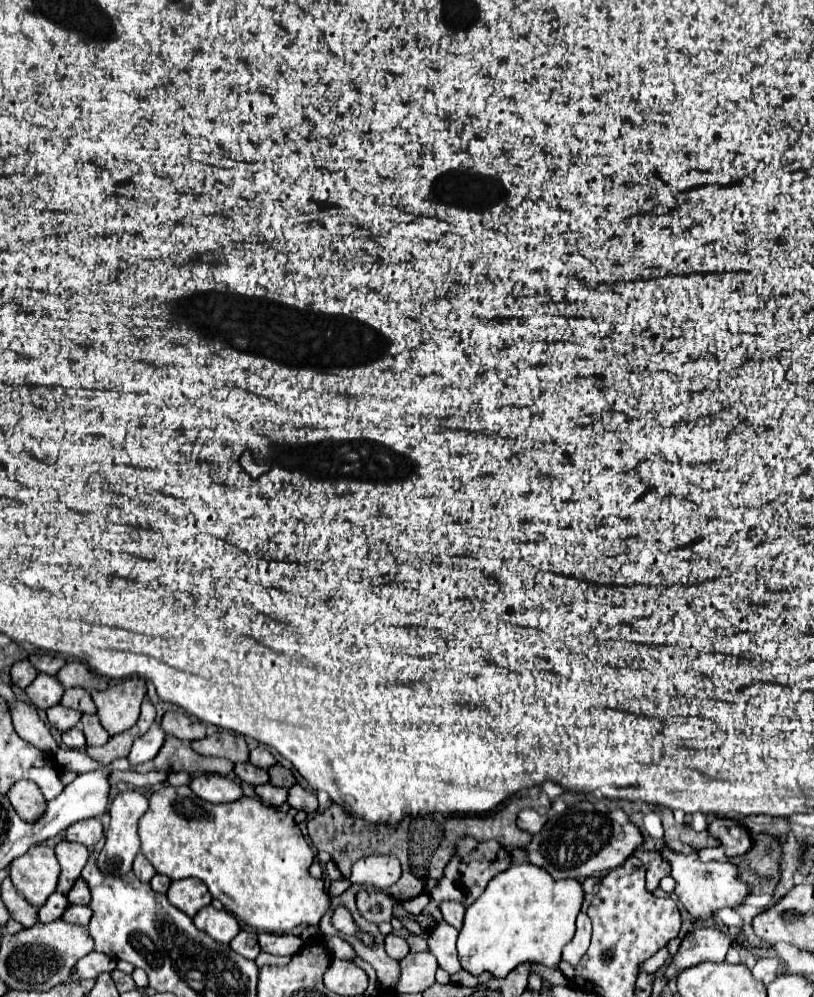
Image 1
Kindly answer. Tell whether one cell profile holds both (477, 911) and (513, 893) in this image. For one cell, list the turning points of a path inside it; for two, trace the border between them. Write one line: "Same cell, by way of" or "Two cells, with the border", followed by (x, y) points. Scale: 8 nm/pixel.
Same cell, by way of (487, 903)

